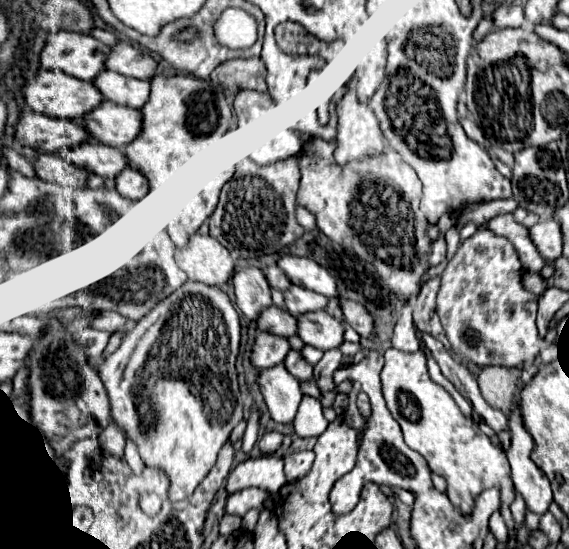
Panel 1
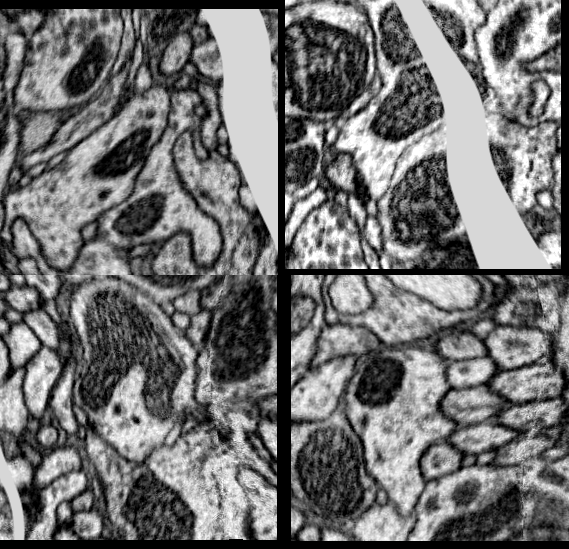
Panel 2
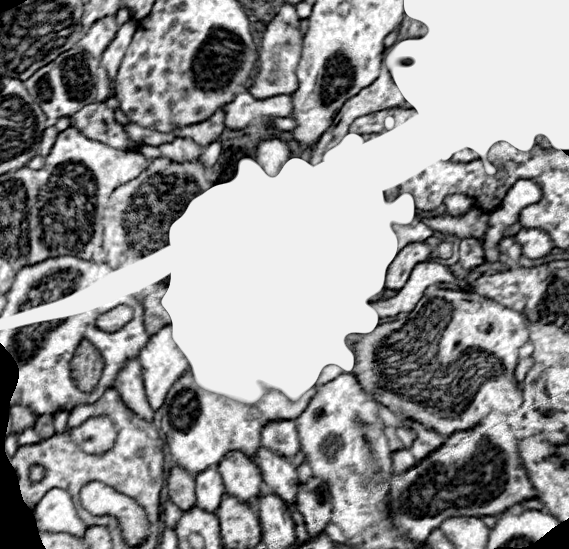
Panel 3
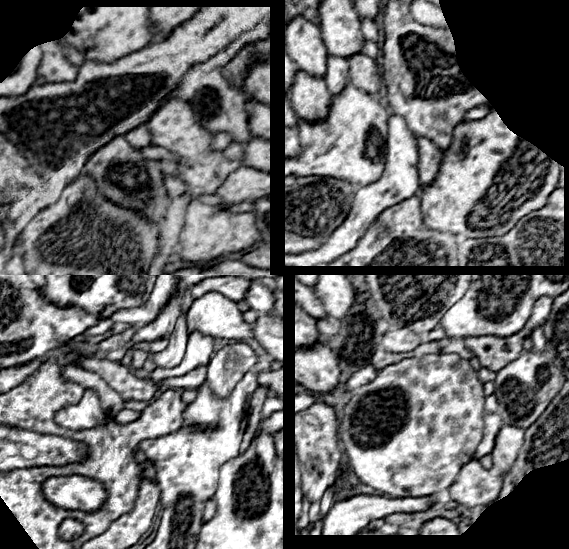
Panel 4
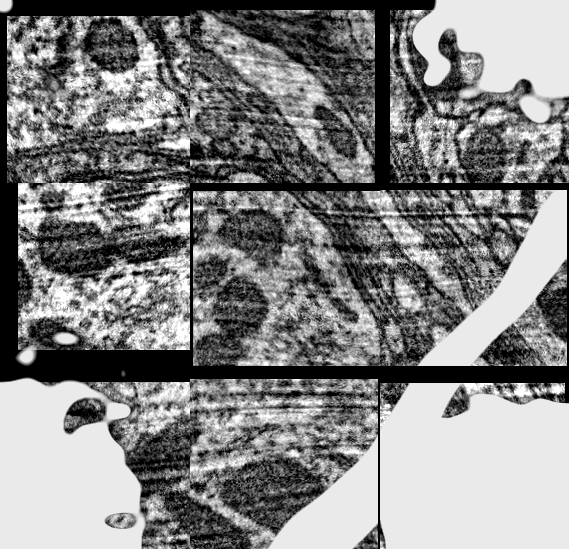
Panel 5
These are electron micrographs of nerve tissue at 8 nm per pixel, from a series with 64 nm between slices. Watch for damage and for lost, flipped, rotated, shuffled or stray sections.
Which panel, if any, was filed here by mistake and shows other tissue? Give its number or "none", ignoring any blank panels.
5

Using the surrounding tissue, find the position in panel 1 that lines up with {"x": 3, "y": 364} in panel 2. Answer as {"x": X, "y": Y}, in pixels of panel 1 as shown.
{"x": 314, "y": 384}

